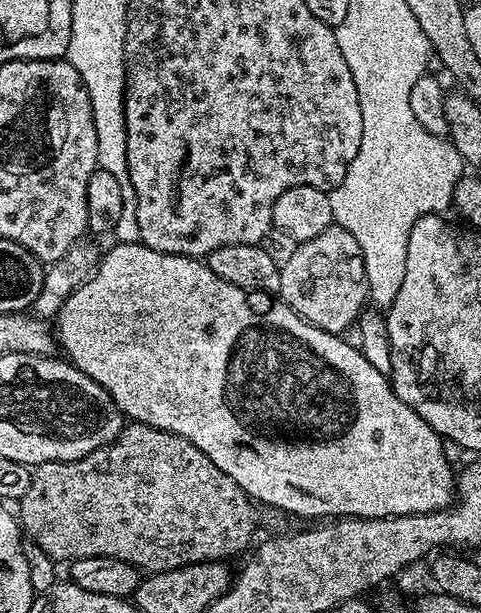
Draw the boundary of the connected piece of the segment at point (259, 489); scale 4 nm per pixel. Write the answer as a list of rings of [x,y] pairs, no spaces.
[[[117,243],[114,246],[114,249],[107,251],[105,249],[100,254],[100,261],[94,272],[62,303],[62,307],[55,318],[55,341],[59,349],[66,353],[62,354],[67,358],[69,364],[76,367],[79,371],[83,371],[83,375],[93,379],[99,387],[103,387],[103,391],[107,391],[107,395],[111,395],[113,402],[121,408],[122,413],[125,414],[130,422],[139,425],[150,425],[159,431],[174,433],[191,443],[195,443],[195,447],[199,447],[199,451],[203,451],[203,455],[207,455],[211,459],[211,463],[215,463],[215,467],[219,467],[219,471],[223,471],[223,475],[231,475],[231,479],[235,479],[235,483],[239,483],[241,490],[254,502],[260,503],[262,501],[263,504],[270,505],[273,509],[282,509],[283,512],[294,513],[297,517],[317,517],[313,519],[410,517],[412,513],[434,513],[453,504],[455,500],[455,469],[449,466],[449,461],[445,458],[444,447],[446,448],[446,446],[443,444],[443,438],[415,410],[407,407],[407,403],[403,403],[403,399],[399,399],[399,395],[393,389],[390,378],[384,373],[375,371],[375,367],[371,367],[371,363],[367,363],[367,359],[363,359],[361,350],[347,347],[347,344],[344,343],[338,334],[328,333],[311,323],[307,323],[307,319],[303,319],[291,306],[284,303],[276,303],[277,305],[271,306],[270,309],[256,309],[249,302],[250,294],[246,290],[235,287],[235,283],[227,283],[227,279],[219,279],[219,275],[215,275],[215,271],[211,271],[204,260],[196,257],[180,257],[179,255],[171,255],[163,251],[155,251],[151,247],[140,243],[135,245]]]

